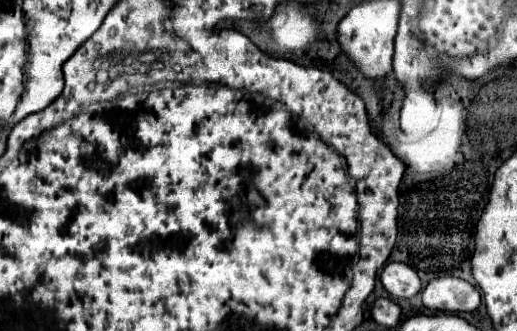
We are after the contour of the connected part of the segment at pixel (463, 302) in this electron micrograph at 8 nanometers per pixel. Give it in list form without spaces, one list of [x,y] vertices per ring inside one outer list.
[[[438,277],[428,283],[422,291],[424,307],[446,311],[446,313],[462,313],[476,311],[480,305],[480,293],[468,281],[456,277]]]

